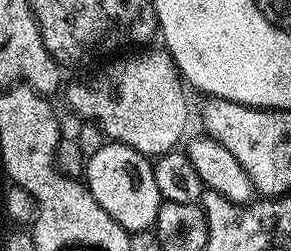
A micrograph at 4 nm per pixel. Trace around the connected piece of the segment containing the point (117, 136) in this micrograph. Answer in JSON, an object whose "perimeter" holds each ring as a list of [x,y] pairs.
{"perimeter":[[[160,46],[147,48],[129,51],[124,54],[129,56],[106,65],[97,76],[92,76],[89,80],[80,80],[77,84],[70,85],[68,89],[65,87],[63,92],[65,91],[64,100],[68,103],[69,110],[74,115],[81,116],[81,121],[97,126],[109,141],[125,144],[138,150],[143,156],[155,158],[173,151],[179,145],[176,143],[180,139],[181,141],[185,139],[184,127],[188,124],[188,96],[184,93],[185,81],[176,71],[172,56]]]}

